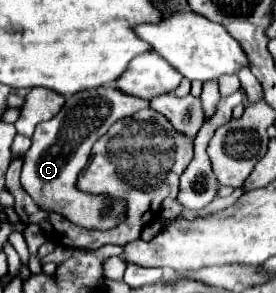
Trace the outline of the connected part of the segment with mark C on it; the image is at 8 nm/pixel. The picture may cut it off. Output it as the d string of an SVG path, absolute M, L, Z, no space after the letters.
M98 86L88 88L82 92L76 92L66 98L66 104L62 110L46 122L40 122L36 126L36 132L32 136L32 146L28 154L24 156L22 166L22 188L32 194L34 202L44 210L58 210L66 212L66 218L82 228L114 228L124 218L124 202L120 198L107 202L107 197L100 194L82 192L76 188L76 176L82 168L82 164L88 162L90 150L94 142L108 132L108 128L120 120L136 114L142 108L148 108L150 102L128 96L112 86Z

